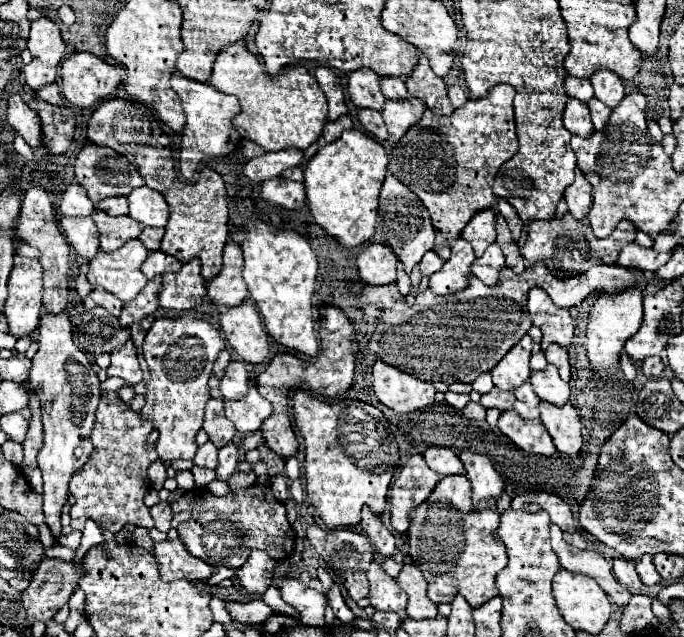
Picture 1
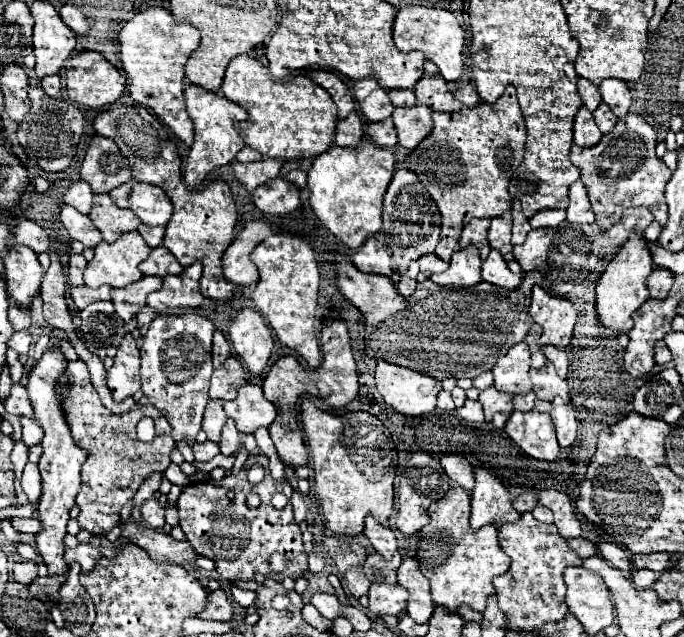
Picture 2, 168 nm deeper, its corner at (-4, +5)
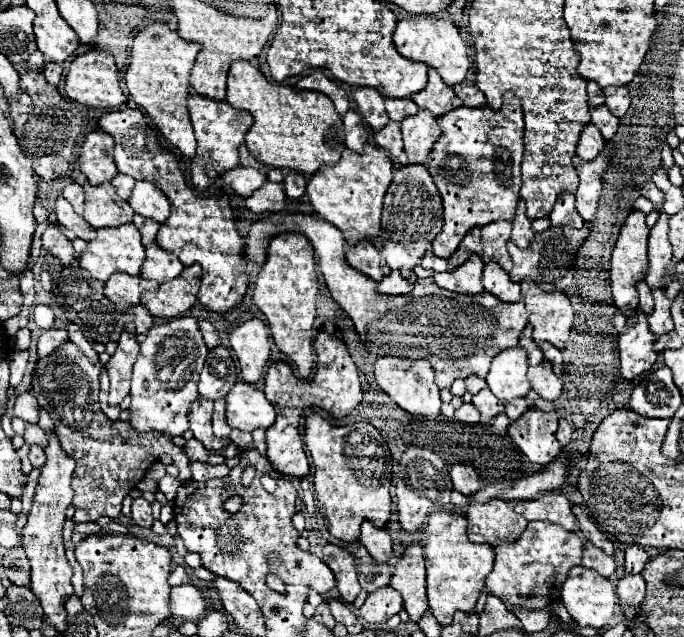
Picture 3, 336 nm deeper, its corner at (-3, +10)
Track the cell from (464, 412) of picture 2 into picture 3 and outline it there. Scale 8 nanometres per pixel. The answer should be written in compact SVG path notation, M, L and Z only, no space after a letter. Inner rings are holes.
M464 402L458 410L456 410L456 416L454 416L456 422L464 422L464 424L476 424L480 422L480 414L476 410L476 406L472 402Z

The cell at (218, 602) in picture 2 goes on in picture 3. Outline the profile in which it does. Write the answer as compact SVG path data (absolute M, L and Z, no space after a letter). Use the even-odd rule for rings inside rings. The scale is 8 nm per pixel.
M192 584L172 588L170 608L172 608L172 616L178 616L180 620L198 620L200 616L212 610L210 602L206 600L204 590Z

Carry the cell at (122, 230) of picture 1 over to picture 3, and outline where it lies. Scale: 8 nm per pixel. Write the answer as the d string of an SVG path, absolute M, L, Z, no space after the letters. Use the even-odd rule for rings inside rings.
M88 182L84 184L86 192L86 204L84 204L84 218L90 226L94 228L104 228L104 226L122 226L132 222L134 210L128 206L126 200L114 200L118 196L112 188L110 182L102 186L90 186Z

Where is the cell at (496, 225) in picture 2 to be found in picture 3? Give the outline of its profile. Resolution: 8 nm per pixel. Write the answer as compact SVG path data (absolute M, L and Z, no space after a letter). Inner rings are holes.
M496 220L482 226L482 260L498 262L506 272L512 270L512 260L506 250L506 242L510 238L512 222Z

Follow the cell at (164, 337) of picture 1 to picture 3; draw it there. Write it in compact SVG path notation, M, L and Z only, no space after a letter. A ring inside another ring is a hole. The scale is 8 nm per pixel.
M180 316L164 324L154 324L140 344L140 354L134 364L130 424L140 432L158 430L168 436L182 436L190 428L188 412L192 402L198 400L198 378L206 356L208 348L196 318Z

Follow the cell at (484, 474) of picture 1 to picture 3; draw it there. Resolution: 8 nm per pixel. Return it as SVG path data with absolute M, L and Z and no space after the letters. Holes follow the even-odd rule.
M500 498L490 502L470 502L468 510L468 538L472 542L498 544L500 540L514 540L526 528L528 520L514 512L512 504Z

